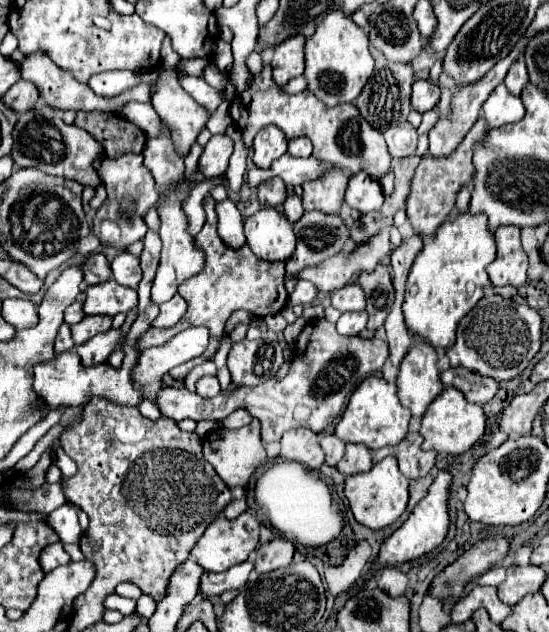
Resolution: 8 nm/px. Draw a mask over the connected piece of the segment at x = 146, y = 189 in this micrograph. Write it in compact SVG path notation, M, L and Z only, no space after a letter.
M122 154L118 158L100 156L98 160L94 160L94 168L98 170L98 176L108 192L106 202L96 210L96 214L92 218L94 228L98 230L98 226L104 220L110 220L110 222L116 222L120 226L120 246L128 246L136 240L142 240L146 230L148 230L144 216L158 200L152 172L144 166L144 156L142 154Z

